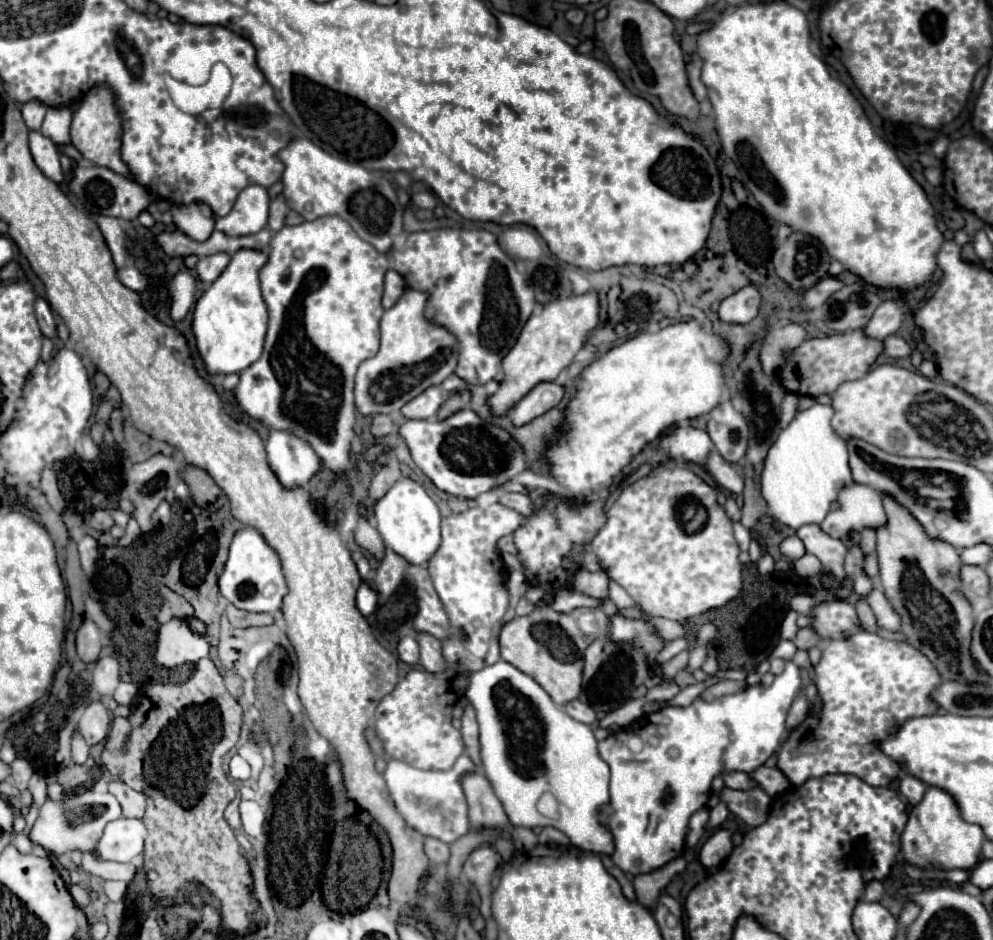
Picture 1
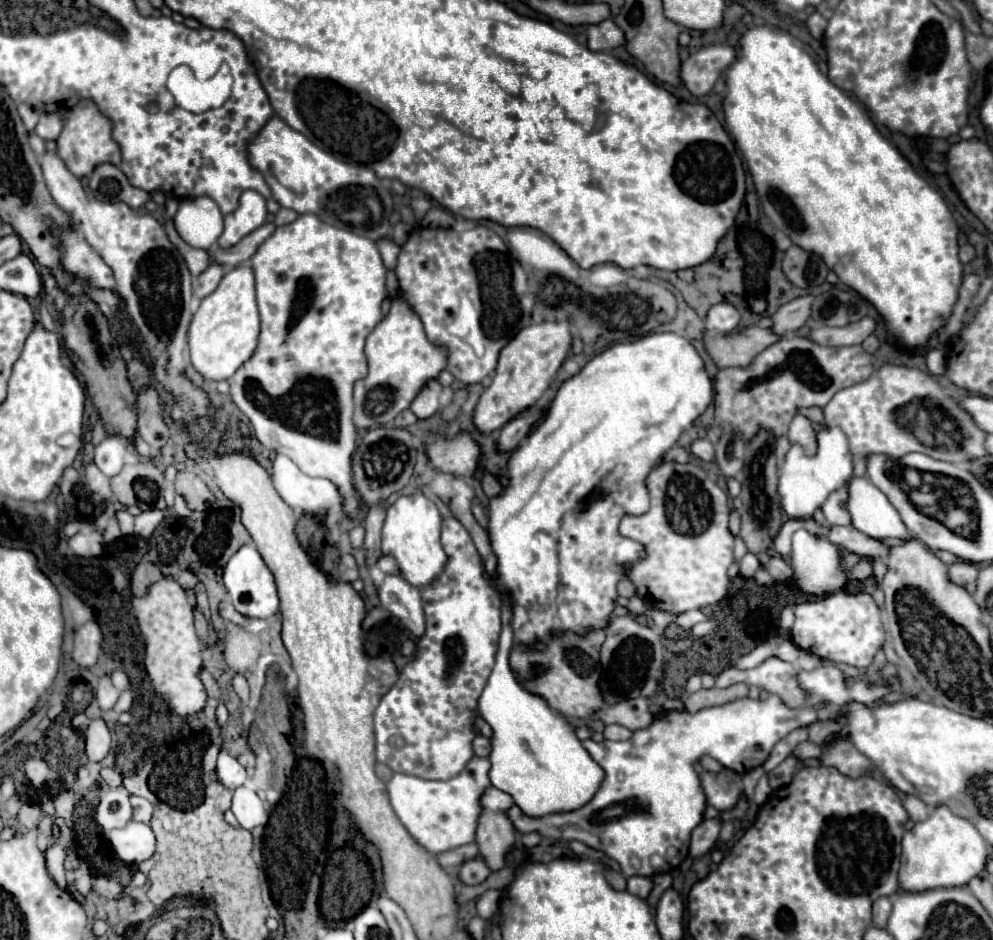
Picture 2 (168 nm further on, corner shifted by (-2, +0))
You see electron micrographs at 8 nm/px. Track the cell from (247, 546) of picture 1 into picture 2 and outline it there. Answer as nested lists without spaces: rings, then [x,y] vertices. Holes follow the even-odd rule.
[[[245,544],[237,550],[237,554],[227,562],[223,572],[223,584],[233,600],[233,606],[237,612],[249,618],[269,618],[279,612],[279,596],[277,596],[277,584],[273,578],[273,572],[257,552],[255,544]]]

